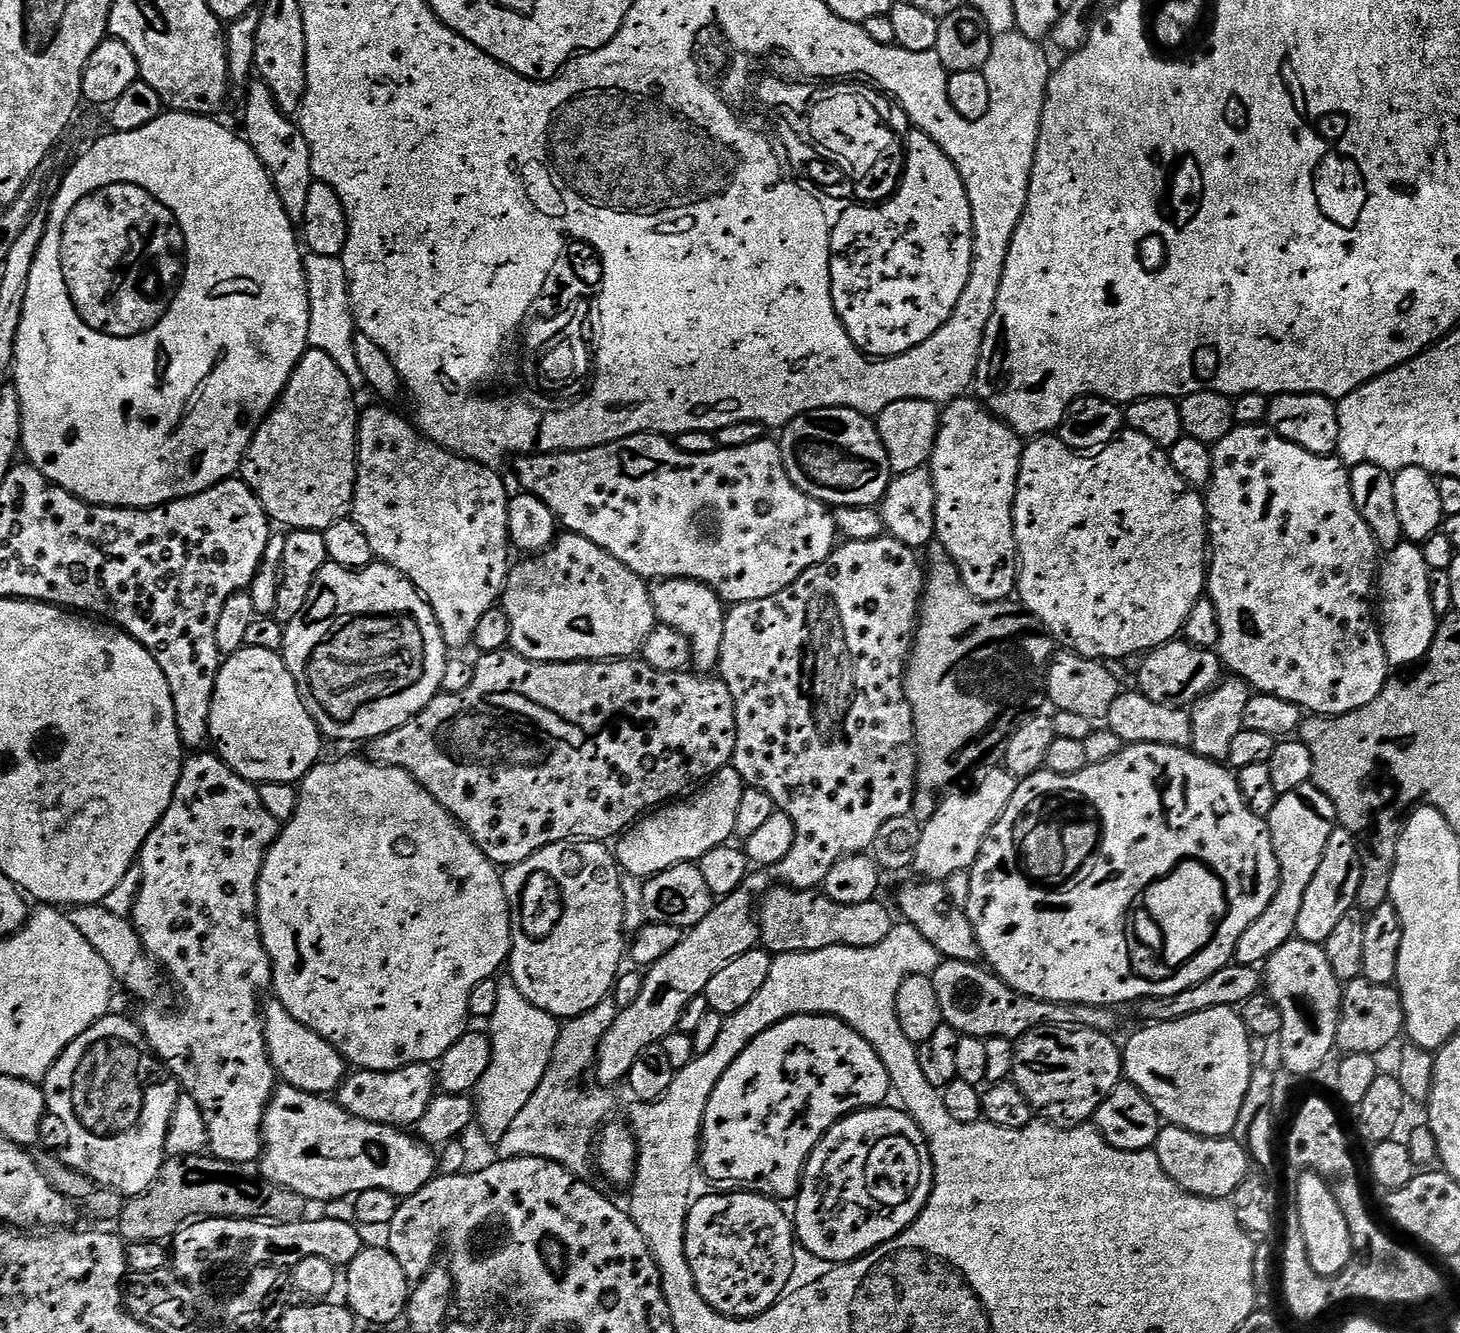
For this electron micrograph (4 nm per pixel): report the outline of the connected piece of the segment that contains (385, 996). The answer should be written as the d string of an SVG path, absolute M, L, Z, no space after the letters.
M344 756L341 760L326 760L317 762L305 774L303 780L299 781L298 791L300 797L298 798L298 806L294 810L294 818L290 818L281 827L279 836L273 842L271 848L268 849L268 853L265 854L264 865L260 871L260 881L256 887L256 917L260 923L260 937L264 943L264 949L272 963L272 988L274 989L275 999L280 1000L284 1009L294 1018L298 1018L298 1022L302 1022L302 1026L306 1026L318 1033L322 1038L326 1038L326 1042L330 1042L330 1046L337 1048L349 1065L355 1066L357 1069L366 1072L393 1072L402 1066L410 1066L411 1064L435 1065L444 1057L446 1050L450 1050L450 1046L454 1046L454 1042L458 1042L458 1038L462 1038L464 1033L469 1031L470 1024L468 1024L468 1020L470 1021L470 1013L468 1007L470 1006L470 994L474 990L474 986L478 986L478 982L483 980L493 979L501 971L499 968L503 969L505 967L511 953L512 912L508 908L508 899L506 898L501 869L493 864L490 858L486 858L486 854L482 854L480 847L473 842L471 834L406 770L391 768L390 766L378 766L372 764L367 758L360 757L359 760L356 756Z

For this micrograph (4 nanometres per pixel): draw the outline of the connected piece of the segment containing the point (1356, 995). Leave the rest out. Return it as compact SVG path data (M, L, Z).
M1363 978L1343 985L1340 1021L1335 1047L1341 1053L1353 1056L1376 1056L1384 1052L1404 1032L1404 1007L1400 991L1392 984L1375 984Z

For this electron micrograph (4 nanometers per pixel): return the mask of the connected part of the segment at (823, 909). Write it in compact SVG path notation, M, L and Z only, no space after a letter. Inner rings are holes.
M773 886L764 892L758 904L760 944L773 954L782 952L813 952L846 946L873 948L894 930L894 919L879 899L846 906L834 902L820 890L801 890Z

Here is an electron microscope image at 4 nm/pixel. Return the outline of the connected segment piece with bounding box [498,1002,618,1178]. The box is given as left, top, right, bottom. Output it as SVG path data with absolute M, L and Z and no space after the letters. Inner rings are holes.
M605 1002L559 1025L560 1033L553 1057L537 1090L514 1118L510 1128L502 1134L498 1143L499 1159L509 1160L515 1156L546 1158L550 1162L558 1162L558 1166L581 1178L589 1175L588 1167L594 1164L594 1141L602 1125L611 1117L608 1115L612 1112L612 1096L608 1093L611 1091L600 1086L583 1088L580 1079L587 1068L589 1071L595 1065L600 1040L610 1030L617 1011L615 1003Z

